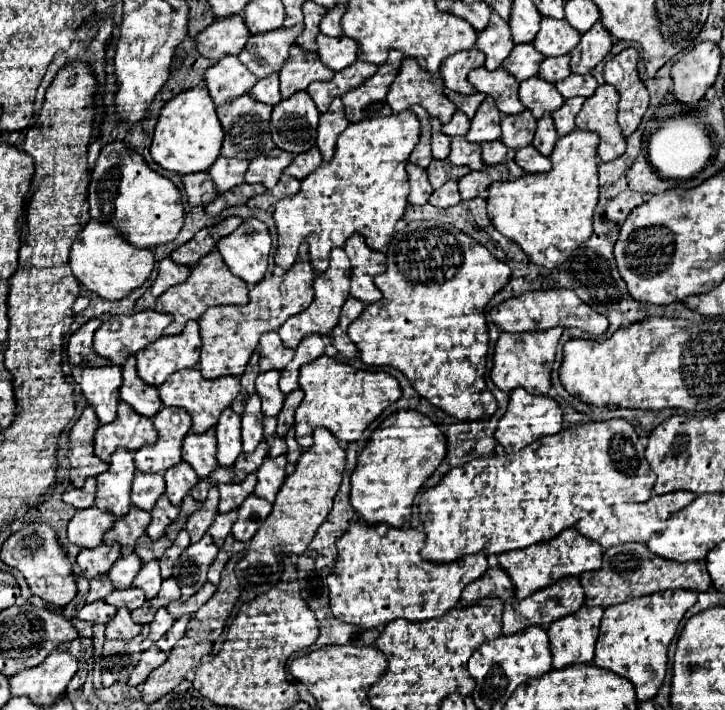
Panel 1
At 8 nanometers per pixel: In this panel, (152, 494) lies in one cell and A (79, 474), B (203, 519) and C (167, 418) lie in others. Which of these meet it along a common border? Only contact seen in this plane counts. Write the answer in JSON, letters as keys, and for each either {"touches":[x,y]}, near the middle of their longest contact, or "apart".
{"A":"apart","B":"apart","C":{"touches":[148,473]}}

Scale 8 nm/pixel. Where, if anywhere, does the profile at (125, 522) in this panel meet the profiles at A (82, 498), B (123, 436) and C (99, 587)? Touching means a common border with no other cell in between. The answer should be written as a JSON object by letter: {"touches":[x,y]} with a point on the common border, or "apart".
{"A":"apart","B":"apart","C":"apart"}

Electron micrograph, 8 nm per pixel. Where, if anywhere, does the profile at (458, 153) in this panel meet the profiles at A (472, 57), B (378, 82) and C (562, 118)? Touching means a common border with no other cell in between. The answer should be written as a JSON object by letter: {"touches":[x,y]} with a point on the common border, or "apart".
{"A":"apart","B":"apart","C":"apart"}

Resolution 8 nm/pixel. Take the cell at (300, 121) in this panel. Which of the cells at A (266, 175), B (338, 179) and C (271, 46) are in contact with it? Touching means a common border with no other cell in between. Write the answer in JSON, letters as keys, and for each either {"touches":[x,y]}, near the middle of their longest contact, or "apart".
{"A":{"touches":[285,150]},"B":"apart","C":"apart"}

